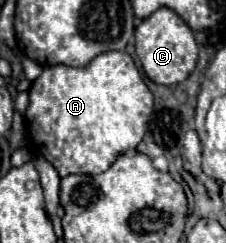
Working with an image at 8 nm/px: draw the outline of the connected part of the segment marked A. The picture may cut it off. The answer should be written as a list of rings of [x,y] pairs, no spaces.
[[[124,50],[104,52],[84,68],[46,66],[30,86],[30,106],[26,110],[26,126],[36,154],[44,156],[60,174],[100,174],[108,170],[114,160],[130,148],[136,148],[148,128],[154,108],[154,96],[144,84],[132,56]]]

